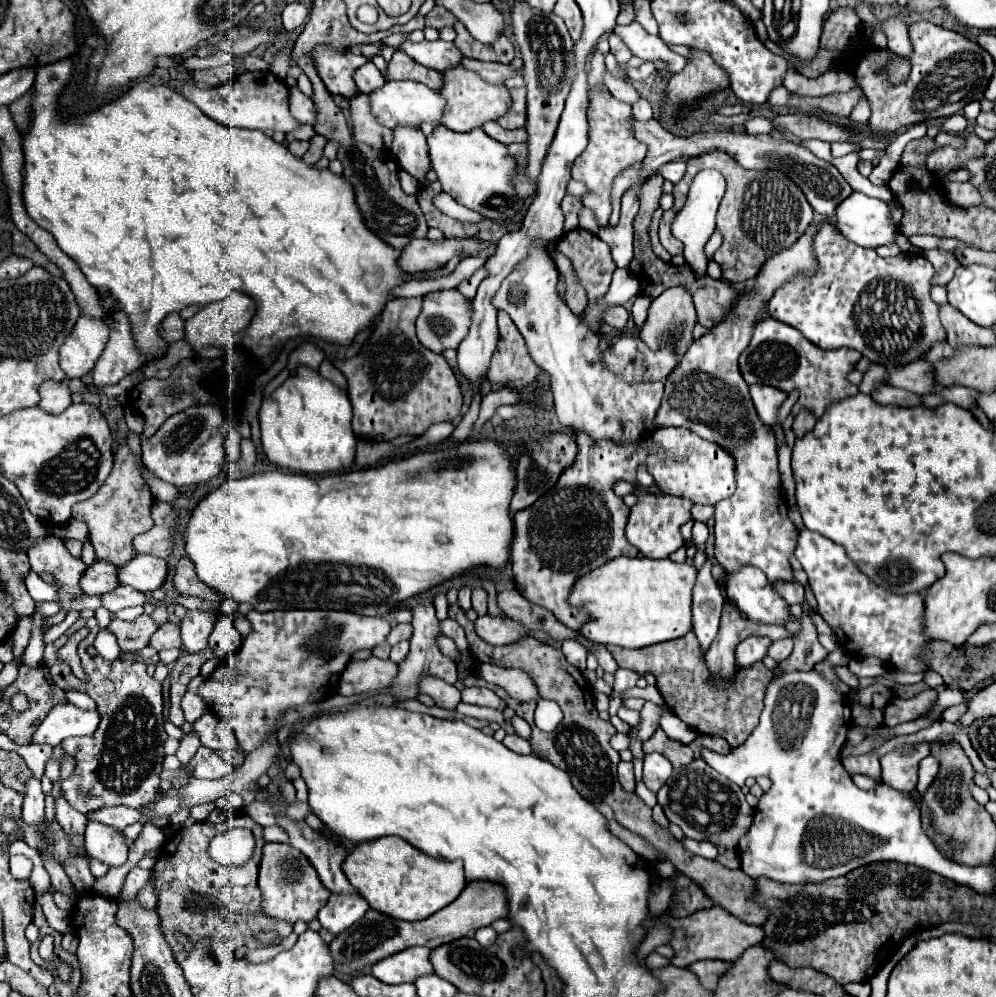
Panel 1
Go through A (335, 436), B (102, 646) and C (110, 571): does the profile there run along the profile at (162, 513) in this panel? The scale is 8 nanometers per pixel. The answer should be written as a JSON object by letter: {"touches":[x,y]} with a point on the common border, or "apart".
{"A":"apart","B":"apart","C":"apart"}

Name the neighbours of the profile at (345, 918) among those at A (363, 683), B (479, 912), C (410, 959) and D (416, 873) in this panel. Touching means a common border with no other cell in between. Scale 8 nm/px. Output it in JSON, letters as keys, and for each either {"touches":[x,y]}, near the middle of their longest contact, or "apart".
{"A":"apart","B":{"touches":[352,923]},"C":"apart","D":{"touches":[365,900]}}

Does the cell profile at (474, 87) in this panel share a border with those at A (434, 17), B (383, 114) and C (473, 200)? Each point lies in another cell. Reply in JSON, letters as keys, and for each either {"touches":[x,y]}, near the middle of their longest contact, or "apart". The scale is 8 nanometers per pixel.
{"A":"apart","B":{"touches":[445,106]},"C":{"touches":[459,131]}}

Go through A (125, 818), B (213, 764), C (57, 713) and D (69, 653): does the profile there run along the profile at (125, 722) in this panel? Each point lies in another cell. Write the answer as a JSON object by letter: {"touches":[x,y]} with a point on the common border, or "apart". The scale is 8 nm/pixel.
{"A":{"touches":[116,805]},"B":"apart","C":{"touches":[97,724]},"D":{"touches":[67,662]}}

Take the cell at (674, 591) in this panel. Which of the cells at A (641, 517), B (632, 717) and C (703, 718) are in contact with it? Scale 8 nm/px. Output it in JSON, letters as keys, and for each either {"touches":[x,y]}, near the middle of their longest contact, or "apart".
{"A":{"touches":[653,558]},"B":"apart","C":{"touches":[648,645]}}

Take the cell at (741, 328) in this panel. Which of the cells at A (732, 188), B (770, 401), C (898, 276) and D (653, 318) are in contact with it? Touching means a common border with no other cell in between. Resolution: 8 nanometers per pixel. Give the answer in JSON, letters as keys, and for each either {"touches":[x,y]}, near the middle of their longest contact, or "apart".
{"A":{"touches":[784,249]},"B":{"touches":[755,408]},"C":{"touches":[801,273]},"D":{"touches":[688,349]}}

